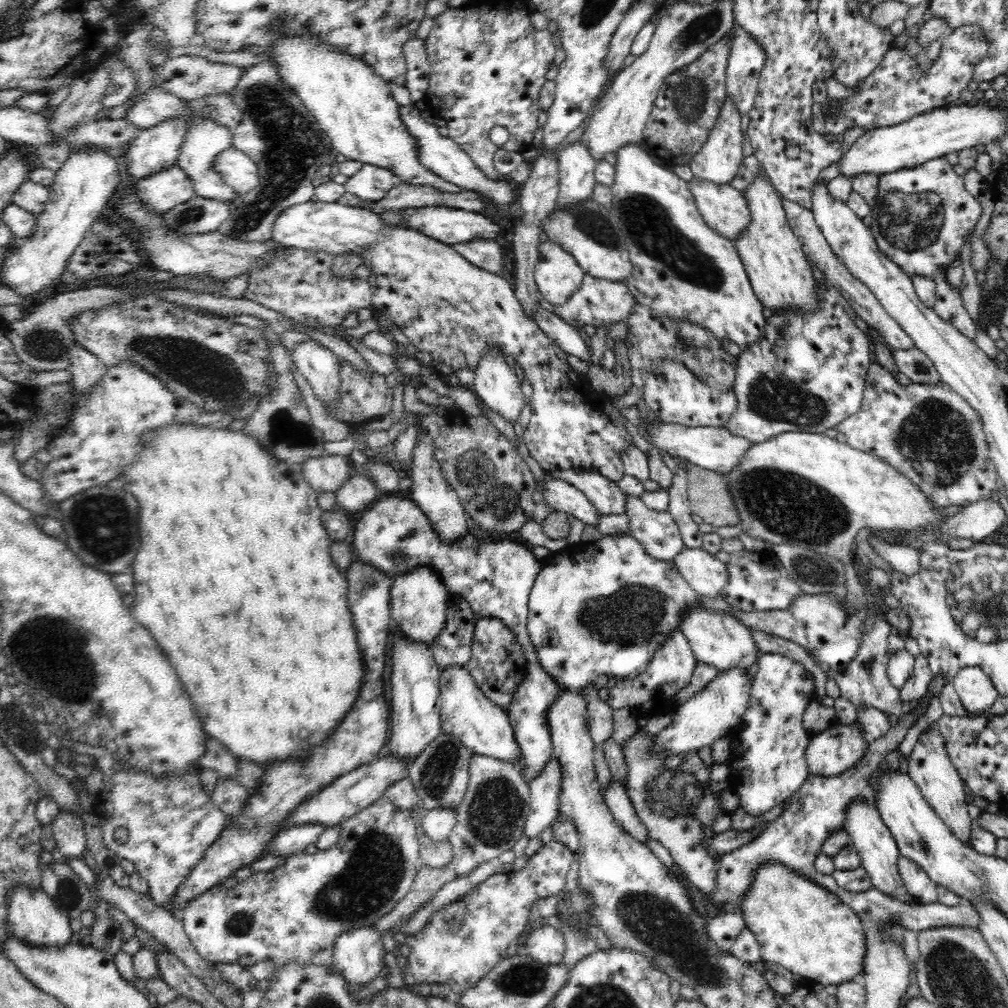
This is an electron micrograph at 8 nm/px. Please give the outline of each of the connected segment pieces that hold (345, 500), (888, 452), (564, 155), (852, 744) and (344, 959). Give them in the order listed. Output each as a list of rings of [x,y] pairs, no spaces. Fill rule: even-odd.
[[[352,476],[342,488],[337,491],[339,510],[344,512],[364,512],[377,501],[376,484],[366,476]]]
[[[871,363],[860,410],[837,424],[835,429],[838,434],[846,436],[848,447],[874,456],[898,470],[936,509],[954,505],[964,508],[981,501],[999,502],[997,470],[992,463],[980,419],[968,403],[942,381],[902,385],[878,363]]]
[[[575,140],[559,150],[558,173],[560,173],[560,188],[556,207],[561,209],[580,202],[589,197],[595,181],[596,159],[590,153],[590,147]]]
[[[858,722],[843,726],[836,724],[824,732],[812,735],[805,748],[805,759],[812,776],[833,777],[853,767],[864,747]]]
[[[375,926],[342,930],[334,940],[333,966],[349,983],[368,982],[378,976],[386,950]]]

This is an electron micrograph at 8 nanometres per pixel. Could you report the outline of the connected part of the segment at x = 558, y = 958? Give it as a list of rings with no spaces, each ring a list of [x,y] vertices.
[[[546,923],[542,928],[530,929],[523,943],[528,947],[528,955],[535,962],[556,965],[564,961],[564,934],[553,928],[550,923]]]

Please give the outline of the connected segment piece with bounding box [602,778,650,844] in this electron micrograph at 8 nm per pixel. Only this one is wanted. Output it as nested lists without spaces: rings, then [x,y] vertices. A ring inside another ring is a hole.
[[[612,778],[603,788],[602,794],[610,814],[625,833],[640,844],[648,844],[650,837],[647,828],[635,814],[632,803],[626,794],[625,785]]]

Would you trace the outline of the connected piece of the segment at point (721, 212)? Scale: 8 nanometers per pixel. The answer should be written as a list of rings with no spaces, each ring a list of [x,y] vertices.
[[[696,175],[687,180],[686,184],[688,185],[690,196],[694,199],[697,211],[704,219],[704,222],[722,236],[732,240],[738,239],[737,234],[749,221],[748,207],[743,194],[728,183],[718,184],[710,180],[698,179]]]

